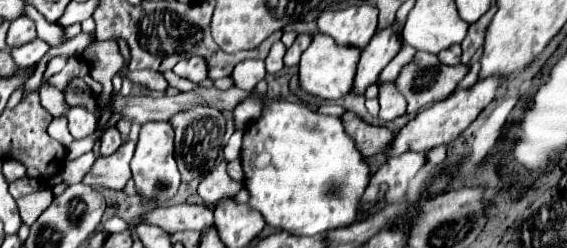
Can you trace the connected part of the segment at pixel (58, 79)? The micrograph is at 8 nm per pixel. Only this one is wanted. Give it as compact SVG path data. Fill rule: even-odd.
M74 58L68 60L66 68L64 68L60 74L54 74L52 78L48 78L48 82L50 82L52 86L56 86L58 90L62 90L62 92L64 92L64 88L70 84L70 80L74 80Z

